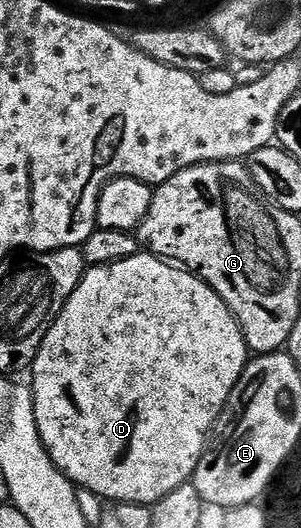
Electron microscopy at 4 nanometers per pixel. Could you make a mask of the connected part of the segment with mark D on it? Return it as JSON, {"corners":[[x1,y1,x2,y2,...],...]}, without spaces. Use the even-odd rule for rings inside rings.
{"corners":[[138,252,135,256,119,260,115,264,88,267,85,275,81,277,79,288,75,288,63,312,59,312,55,324,51,324,31,367,33,407,39,436,53,463,69,477,70,482,98,494,103,500,109,501,110,498,113,504,133,502,136,506,152,507,160,498,192,479,202,454,207,450,205,437,213,425,213,429,218,425,222,417,221,409,228,404,229,397,235,394,237,381,240,380,250,358,251,351,245,344,241,325,229,311,229,305,190,270,148,252]]}

